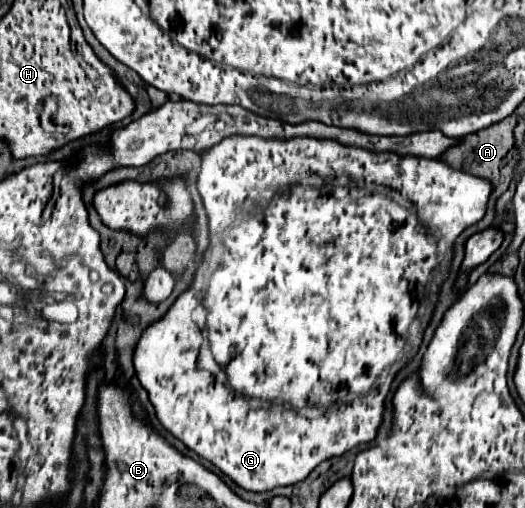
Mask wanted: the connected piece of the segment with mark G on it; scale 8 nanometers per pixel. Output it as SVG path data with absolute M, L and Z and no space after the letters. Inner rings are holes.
M235 135L211 147L209 153L203 153L197 189L209 215L209 249L194 274L191 289L173 303L163 319L149 325L149 331L143 331L133 355L137 377L141 377L141 385L149 393L163 427L183 441L187 449L219 467L239 487L247 491L269 491L299 483L321 461L375 439L383 415L383 401L393 381L393 365L397 373L413 355L413 351L399 353L403 351L405 331L419 309L415 285L429 281L431 271L437 267L437 245L441 241L451 245L463 229L485 215L491 183L463 171L453 171L439 159L373 153L343 147L329 139L279 141ZM311 175L327 181L347 175L351 183L323 189L321 193L299 187L301 179ZM369 185L383 185L389 191L383 195L371 193ZM253 189L275 191L275 199L261 215L249 213L247 207L243 207L243 201ZM395 195L401 195L413 205L421 227L409 213L409 207L405 207L403 201L399 203ZM203 291L205 307L209 309L207 327L211 353L217 363L299 363L297 383L273 383L273 397L269 397L269 385L265 387L265 383L261 383L259 387L261 399L271 399L279 405L291 403L287 421L269 423L271 429L253 429L255 413L251 407L245 407L245 399L249 401L251 397L245 389L239 393L237 389L215 383L213 375L209 375L209 379L197 375L197 349L203 339L197 323L191 321L191 313L197 305L203 305ZM349 393L357 395L351 403L347 403L345 397ZM295 407L321 407L323 413L307 419L307 415L301 415Z

